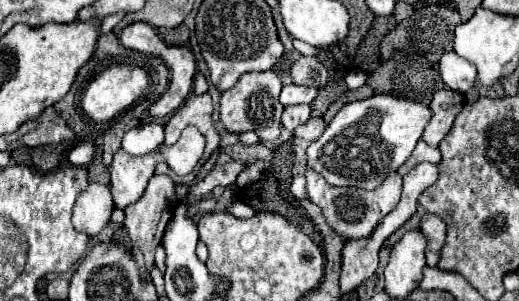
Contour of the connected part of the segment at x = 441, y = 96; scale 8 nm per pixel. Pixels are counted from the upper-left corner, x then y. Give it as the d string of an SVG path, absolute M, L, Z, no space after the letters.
M438 90L430 102L432 118L424 128L422 140L434 148L440 146L440 142L448 136L454 118L464 106L464 96L456 94L454 90Z

